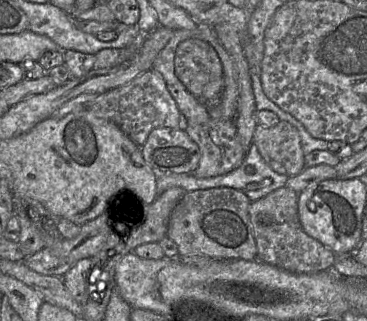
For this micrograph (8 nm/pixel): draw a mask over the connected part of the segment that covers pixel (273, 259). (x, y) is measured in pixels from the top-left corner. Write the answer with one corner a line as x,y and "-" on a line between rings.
283,186
252,201
249,217
260,261
294,273
332,270
336,254
303,230
298,216
298,193
294,190

